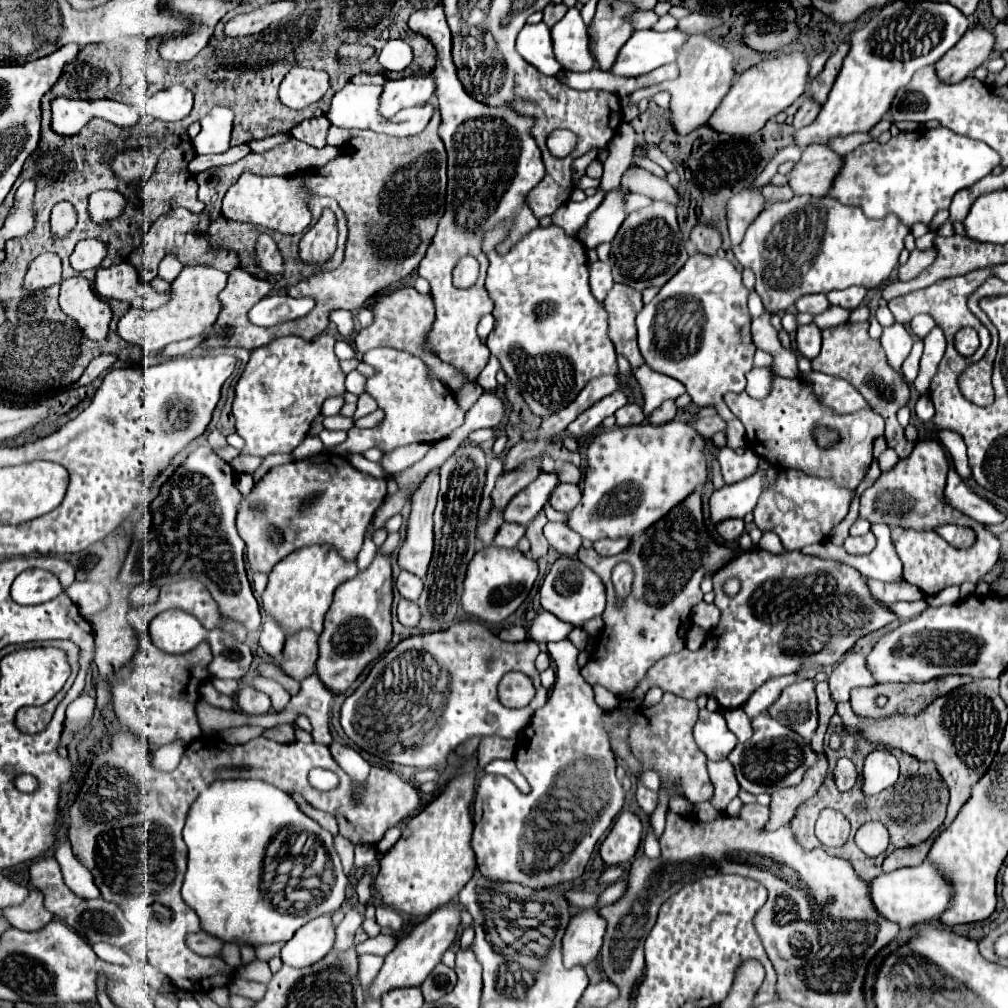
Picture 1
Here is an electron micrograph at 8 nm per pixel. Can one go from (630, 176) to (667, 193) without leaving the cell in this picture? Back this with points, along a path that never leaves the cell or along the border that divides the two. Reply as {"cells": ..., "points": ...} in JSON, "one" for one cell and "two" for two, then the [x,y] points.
{"cells":"one","points":[[649,184]]}

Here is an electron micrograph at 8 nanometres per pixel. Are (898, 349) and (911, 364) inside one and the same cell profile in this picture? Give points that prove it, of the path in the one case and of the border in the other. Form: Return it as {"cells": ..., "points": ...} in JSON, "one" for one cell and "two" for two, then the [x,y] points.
{"cells":"two","points":[[901,372],[901,364],[904,362],[904,359],[908,357],[909,352],[912,350],[915,341]]}

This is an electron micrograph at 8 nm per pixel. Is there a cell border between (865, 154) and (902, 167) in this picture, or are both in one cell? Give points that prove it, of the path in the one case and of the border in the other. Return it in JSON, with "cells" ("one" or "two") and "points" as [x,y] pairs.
{"cells":"one","points":[[863,172],[889,181]]}

